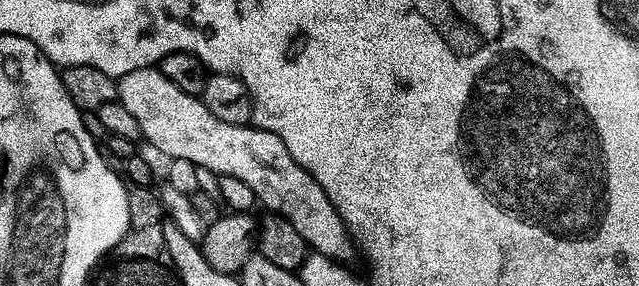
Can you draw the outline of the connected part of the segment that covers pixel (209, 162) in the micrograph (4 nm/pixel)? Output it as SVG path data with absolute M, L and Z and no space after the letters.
M146 67L137 73L129 73L124 79L118 80L119 98L118 102L125 105L125 109L129 109L129 113L133 113L133 117L137 117L137 123L141 125L143 139L148 143L152 143L165 153L170 159L180 159L181 161L193 161L195 167L204 167L212 170L213 173L220 177L237 177L237 181L245 181L245 185L249 185L249 189L253 189L253 193L257 193L260 204L273 215L279 215L285 221L293 225L297 232L301 233L301 237L307 242L308 248L316 255L323 255L326 259L332 259L334 263L340 265L350 264L350 259L357 255L357 248L352 240L351 235L347 232L347 226L342 217L337 213L337 209L333 205L333 201L329 201L329 197L325 193L325 189L321 189L321 185L317 185L317 181L305 169L301 169L301 165L297 165L297 161L293 161L293 157L289 153L289 149L285 149L285 141L281 141L281 137L277 137L268 131L261 131L258 127L252 125L249 127L238 127L237 125L225 125L225 121L217 121L217 117L213 117L213 113L209 113L209 109L205 109L202 98L190 95L189 93L181 93L181 89L177 89L177 85L173 85L173 81L169 81L169 77L162 75L155 67Z

